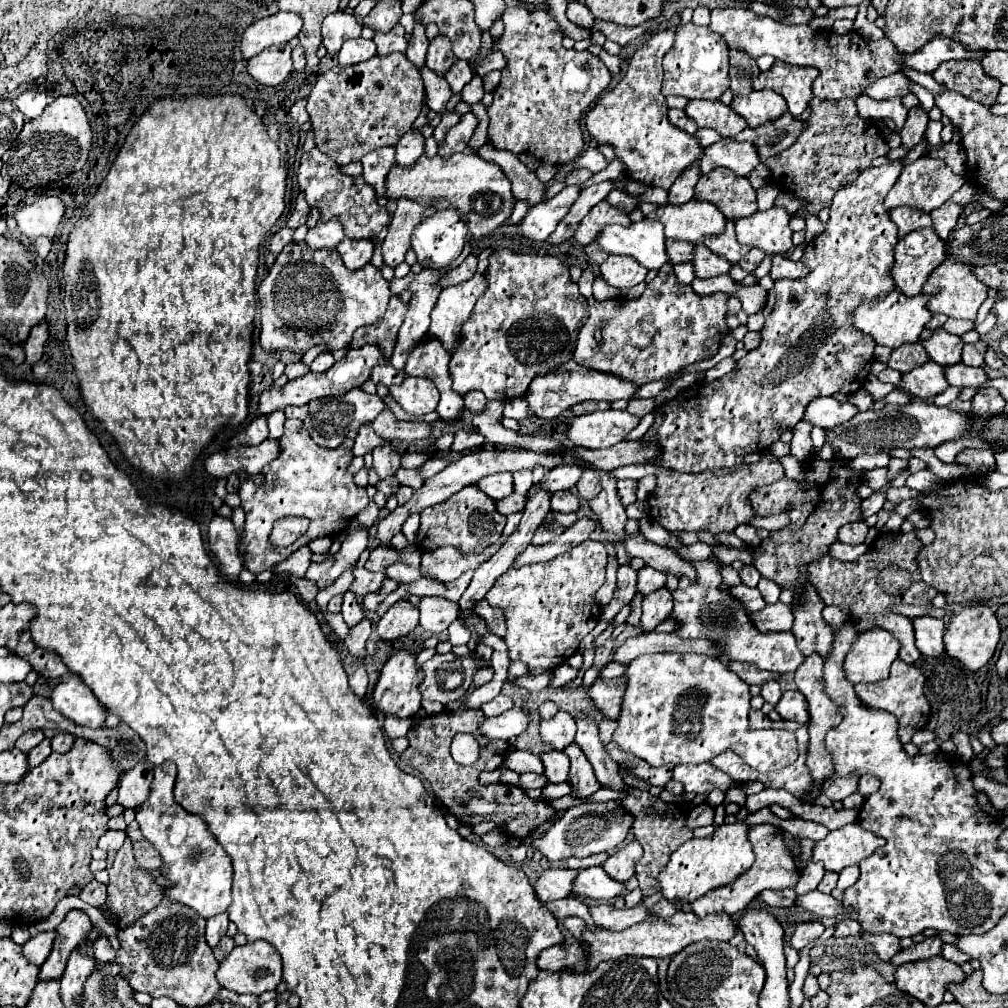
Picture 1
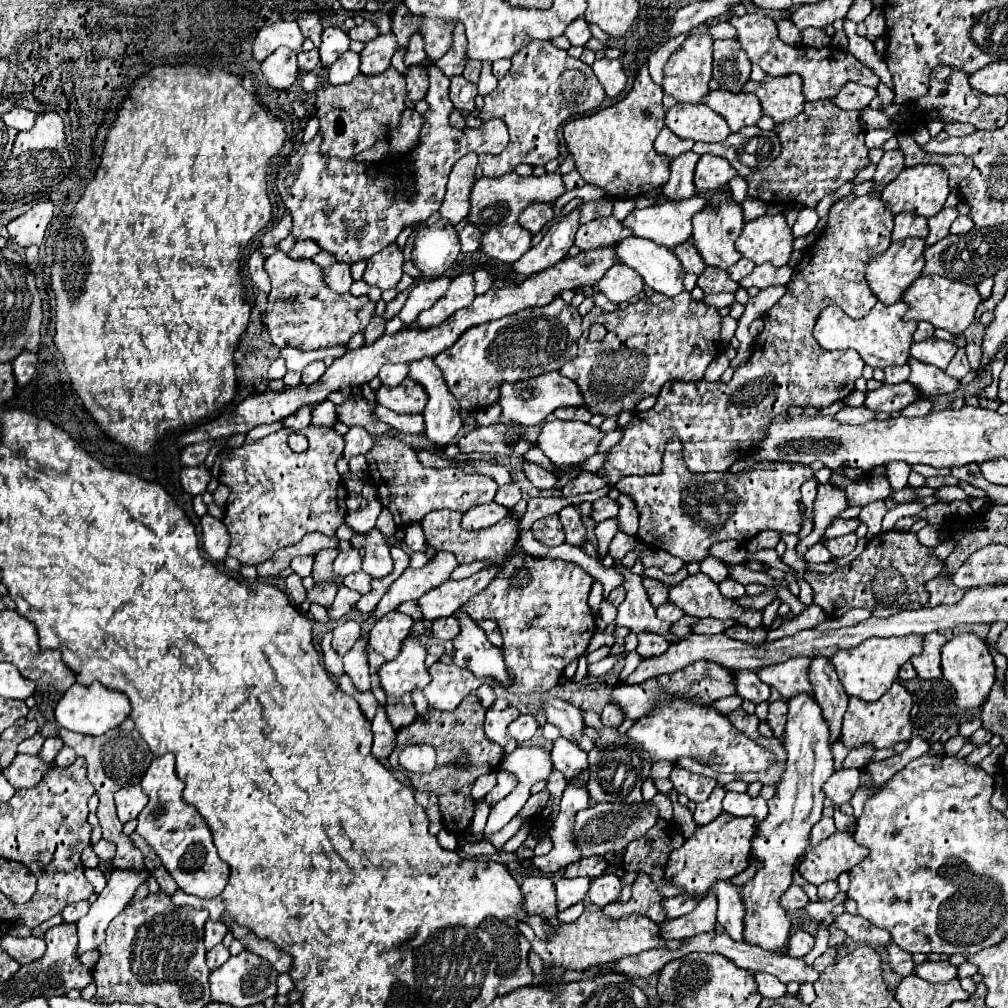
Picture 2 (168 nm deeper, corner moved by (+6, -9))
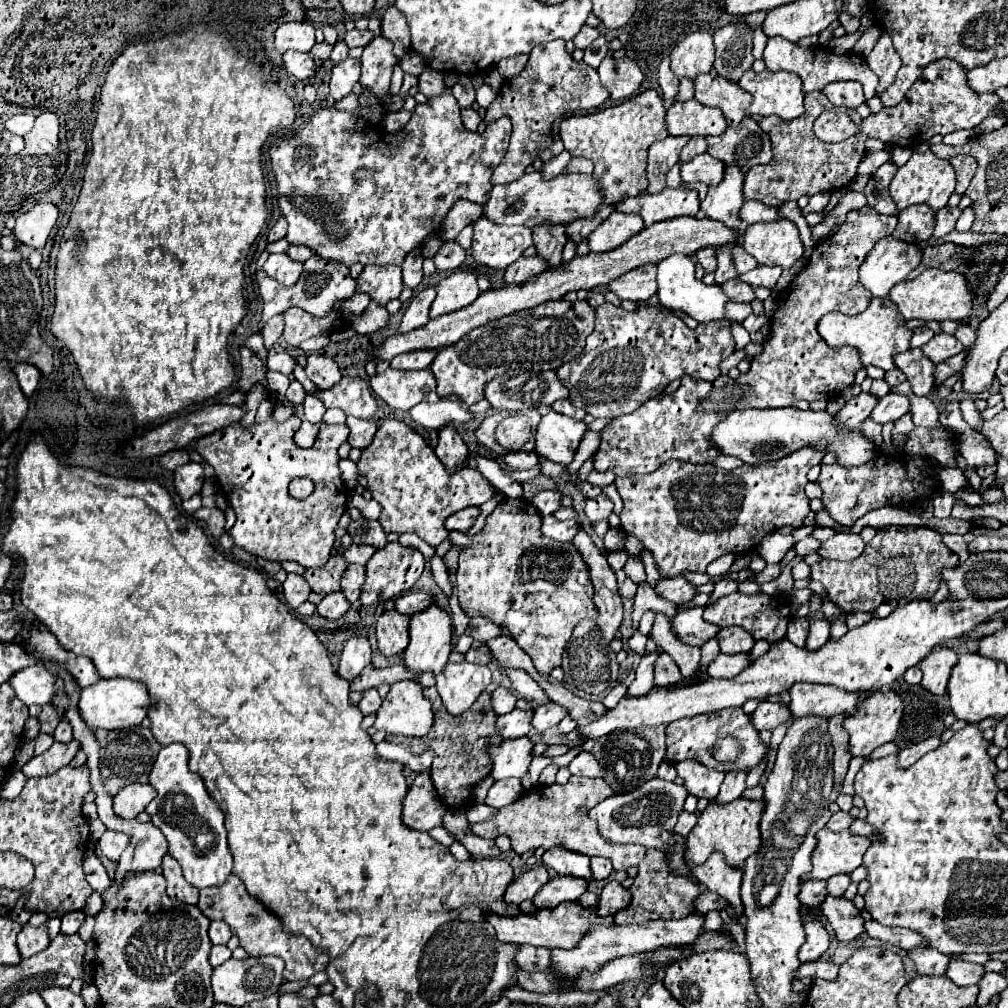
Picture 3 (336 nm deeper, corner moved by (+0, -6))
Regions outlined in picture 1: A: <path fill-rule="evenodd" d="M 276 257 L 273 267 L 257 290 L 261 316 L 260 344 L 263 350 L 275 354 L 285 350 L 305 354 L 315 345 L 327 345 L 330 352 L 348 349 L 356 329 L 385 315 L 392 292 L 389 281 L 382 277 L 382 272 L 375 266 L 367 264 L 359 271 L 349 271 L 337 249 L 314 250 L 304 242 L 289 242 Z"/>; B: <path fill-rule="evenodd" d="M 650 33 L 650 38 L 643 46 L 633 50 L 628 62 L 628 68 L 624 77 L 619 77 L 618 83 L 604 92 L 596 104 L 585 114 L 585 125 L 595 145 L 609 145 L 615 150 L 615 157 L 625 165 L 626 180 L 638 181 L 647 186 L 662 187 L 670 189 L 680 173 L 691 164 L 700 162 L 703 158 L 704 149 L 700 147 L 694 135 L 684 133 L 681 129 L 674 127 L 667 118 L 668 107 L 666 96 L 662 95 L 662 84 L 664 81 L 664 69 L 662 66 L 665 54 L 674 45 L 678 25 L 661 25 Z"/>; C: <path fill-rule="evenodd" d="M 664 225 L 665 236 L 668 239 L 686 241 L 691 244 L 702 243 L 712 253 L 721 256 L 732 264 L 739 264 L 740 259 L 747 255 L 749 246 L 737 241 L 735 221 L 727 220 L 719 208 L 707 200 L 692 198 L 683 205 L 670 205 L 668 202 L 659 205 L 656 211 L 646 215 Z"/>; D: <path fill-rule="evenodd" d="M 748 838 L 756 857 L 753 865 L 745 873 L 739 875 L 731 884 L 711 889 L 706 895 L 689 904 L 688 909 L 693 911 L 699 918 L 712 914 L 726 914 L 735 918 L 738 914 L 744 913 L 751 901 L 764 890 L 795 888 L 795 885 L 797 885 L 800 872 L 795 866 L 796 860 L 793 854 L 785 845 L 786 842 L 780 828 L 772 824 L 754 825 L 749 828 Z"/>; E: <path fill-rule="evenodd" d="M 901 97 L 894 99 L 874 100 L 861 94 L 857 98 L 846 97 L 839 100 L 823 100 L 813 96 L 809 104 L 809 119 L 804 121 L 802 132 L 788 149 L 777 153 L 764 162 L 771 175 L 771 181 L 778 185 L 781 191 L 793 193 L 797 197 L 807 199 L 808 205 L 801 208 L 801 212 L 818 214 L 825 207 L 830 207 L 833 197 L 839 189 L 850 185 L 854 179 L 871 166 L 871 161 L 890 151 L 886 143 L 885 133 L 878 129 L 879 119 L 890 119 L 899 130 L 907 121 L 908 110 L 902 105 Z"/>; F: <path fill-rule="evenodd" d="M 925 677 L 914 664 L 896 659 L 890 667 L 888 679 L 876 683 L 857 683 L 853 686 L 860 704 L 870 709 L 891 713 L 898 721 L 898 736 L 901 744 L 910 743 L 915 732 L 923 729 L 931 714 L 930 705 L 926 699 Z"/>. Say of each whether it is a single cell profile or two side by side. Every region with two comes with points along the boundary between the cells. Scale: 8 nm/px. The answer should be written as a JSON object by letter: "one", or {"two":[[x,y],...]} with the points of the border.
{"A":"one","B":"one","C":{"two":[[727,220],[718,235],[706,235],[702,242]]},"D":"one","E":{"two":[[856,98],[857,112],[863,118],[876,123]]},"F":"one"}

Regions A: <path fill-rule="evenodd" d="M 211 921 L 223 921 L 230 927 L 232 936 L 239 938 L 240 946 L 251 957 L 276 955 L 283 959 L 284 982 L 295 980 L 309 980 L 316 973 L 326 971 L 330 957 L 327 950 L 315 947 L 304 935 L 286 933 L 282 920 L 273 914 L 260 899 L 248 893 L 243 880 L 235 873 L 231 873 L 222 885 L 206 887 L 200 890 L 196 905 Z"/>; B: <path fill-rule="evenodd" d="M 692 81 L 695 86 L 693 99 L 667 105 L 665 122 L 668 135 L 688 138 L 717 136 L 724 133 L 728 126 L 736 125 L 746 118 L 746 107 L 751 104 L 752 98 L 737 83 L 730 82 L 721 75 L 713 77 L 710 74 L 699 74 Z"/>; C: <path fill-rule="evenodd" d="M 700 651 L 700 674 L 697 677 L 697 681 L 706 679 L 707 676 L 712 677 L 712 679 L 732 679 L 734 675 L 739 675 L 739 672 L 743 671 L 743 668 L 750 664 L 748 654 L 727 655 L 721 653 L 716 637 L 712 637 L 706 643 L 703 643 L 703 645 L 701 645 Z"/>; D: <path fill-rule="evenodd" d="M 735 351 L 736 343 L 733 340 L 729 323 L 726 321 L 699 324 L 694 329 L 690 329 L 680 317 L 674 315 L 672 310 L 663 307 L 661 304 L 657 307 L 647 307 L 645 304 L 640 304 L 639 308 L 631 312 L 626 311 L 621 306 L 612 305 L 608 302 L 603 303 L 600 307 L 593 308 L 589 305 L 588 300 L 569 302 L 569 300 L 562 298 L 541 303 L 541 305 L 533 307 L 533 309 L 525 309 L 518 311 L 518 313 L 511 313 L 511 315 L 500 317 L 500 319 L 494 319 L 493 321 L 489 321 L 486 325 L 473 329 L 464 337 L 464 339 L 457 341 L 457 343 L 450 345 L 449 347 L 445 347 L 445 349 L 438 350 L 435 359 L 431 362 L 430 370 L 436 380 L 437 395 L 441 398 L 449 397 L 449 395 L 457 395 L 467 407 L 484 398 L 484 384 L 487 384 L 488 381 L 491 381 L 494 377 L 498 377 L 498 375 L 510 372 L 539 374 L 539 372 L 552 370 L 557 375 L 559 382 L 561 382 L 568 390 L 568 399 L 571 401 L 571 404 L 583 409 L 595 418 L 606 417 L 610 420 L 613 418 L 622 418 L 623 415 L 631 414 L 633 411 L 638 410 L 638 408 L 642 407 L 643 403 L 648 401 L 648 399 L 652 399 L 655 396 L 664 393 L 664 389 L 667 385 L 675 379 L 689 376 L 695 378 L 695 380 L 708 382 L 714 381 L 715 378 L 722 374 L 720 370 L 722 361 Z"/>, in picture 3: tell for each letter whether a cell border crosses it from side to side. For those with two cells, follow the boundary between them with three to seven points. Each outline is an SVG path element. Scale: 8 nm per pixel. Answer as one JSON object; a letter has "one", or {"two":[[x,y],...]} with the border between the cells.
{"A":"one","B":{"two":[[694,97],[698,102],[706,106],[718,108],[728,125]]},"C":{"two":[[721,653],[717,654],[707,664],[707,675]]},"D":{"two":[[595,308],[593,330],[586,337],[584,346],[578,354],[562,364],[554,372]]}}

